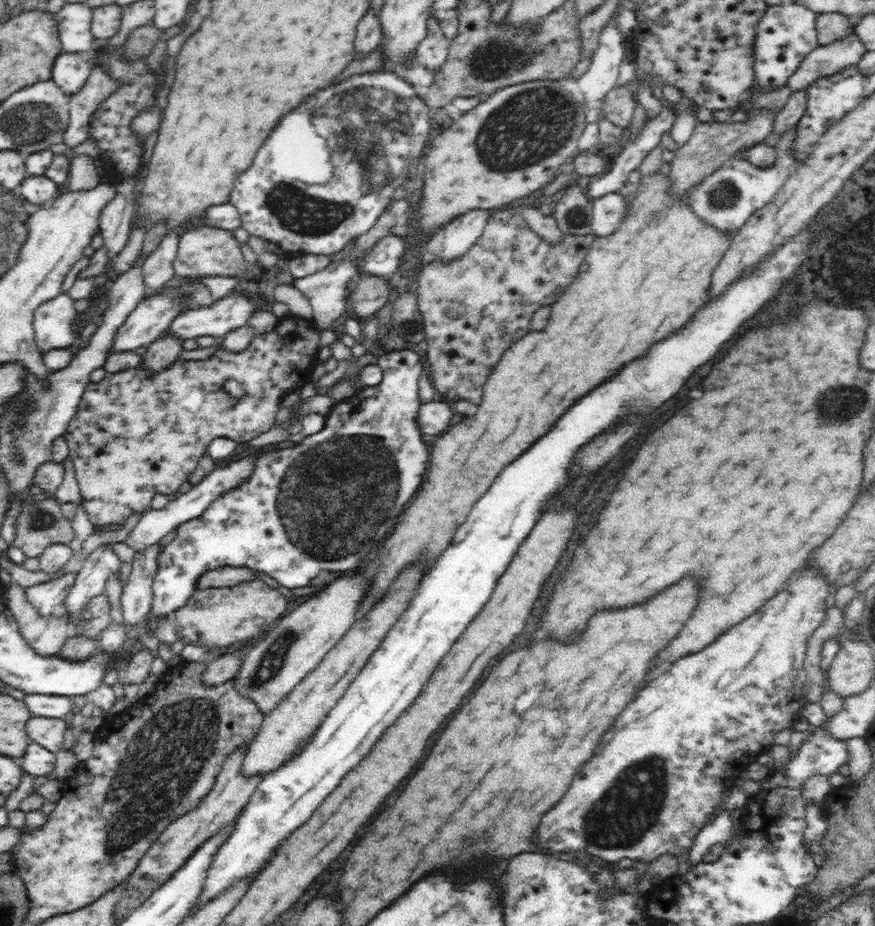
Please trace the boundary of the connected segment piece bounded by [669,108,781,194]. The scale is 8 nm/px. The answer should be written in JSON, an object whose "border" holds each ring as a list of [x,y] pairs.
{"border":[[[756,108],[748,110],[744,123],[719,123],[715,120],[708,123],[698,122],[690,140],[675,150],[673,159],[669,162],[671,166],[669,179],[673,194],[685,193],[691,187],[702,182],[709,174],[724,166],[728,160],[742,150],[748,149],[754,144],[764,142],[765,138],[770,136],[773,131],[773,122],[780,109],[766,110],[765,108]]]}

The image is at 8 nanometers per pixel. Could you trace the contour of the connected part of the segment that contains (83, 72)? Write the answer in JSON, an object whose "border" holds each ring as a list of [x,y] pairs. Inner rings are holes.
{"border":[[[61,52],[53,64],[51,79],[65,94],[71,95],[86,84],[90,74],[90,64],[80,54]]]}

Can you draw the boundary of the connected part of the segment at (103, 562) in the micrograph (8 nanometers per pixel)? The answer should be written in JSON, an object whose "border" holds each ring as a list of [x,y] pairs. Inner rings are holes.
{"border":[[[111,542],[98,546],[83,562],[75,583],[61,606],[72,618],[94,597],[104,595],[106,583],[112,576],[118,576],[122,562],[114,551],[116,544],[120,543]]]}

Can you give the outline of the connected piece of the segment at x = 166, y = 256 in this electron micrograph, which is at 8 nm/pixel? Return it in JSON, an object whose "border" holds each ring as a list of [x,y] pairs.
{"border":[[[176,231],[165,234],[157,248],[147,256],[144,266],[141,266],[144,285],[149,291],[160,289],[168,280],[174,278],[172,264],[180,239],[181,236]]]}

